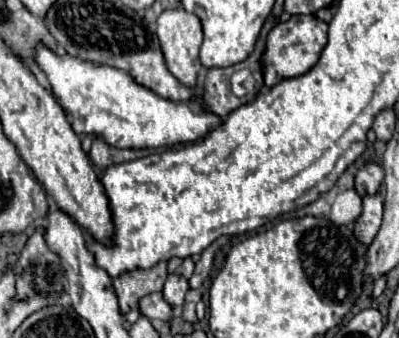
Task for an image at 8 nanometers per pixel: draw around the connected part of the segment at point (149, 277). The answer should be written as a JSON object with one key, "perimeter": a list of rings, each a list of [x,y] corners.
{"perimeter":[[[159,261],[155,269],[133,269],[131,273],[121,273],[113,279],[115,293],[119,299],[121,313],[137,307],[139,297],[161,291],[167,279],[167,261]]]}

